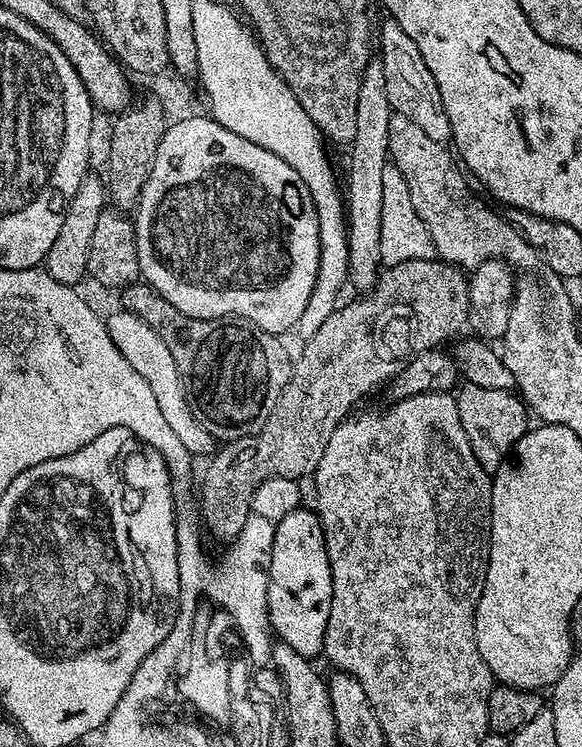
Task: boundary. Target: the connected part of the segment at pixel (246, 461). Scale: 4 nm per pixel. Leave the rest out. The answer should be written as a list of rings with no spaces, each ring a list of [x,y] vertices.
[[[442,259],[434,260],[415,260],[414,262],[398,262],[398,266],[390,266],[381,271],[380,279],[377,280],[375,288],[367,293],[363,298],[356,298],[353,304],[341,303],[332,312],[328,313],[328,317],[319,321],[315,325],[316,329],[312,332],[312,337],[304,344],[304,349],[300,352],[300,357],[295,357],[292,365],[292,377],[286,386],[286,390],[282,390],[282,394],[278,398],[278,402],[274,406],[274,410],[270,414],[270,418],[266,418],[266,426],[262,426],[262,430],[257,436],[246,436],[243,440],[237,440],[229,443],[227,446],[221,447],[207,461],[208,469],[204,472],[204,481],[200,484],[200,516],[204,519],[203,527],[213,532],[218,539],[223,542],[231,542],[235,540],[237,534],[242,530],[242,526],[246,526],[254,498],[254,490],[260,483],[267,480],[270,476],[278,478],[290,478],[291,480],[303,481],[304,476],[311,477],[316,471],[318,462],[322,462],[322,454],[326,450],[326,442],[330,442],[330,434],[334,434],[334,430],[341,422],[347,420],[353,411],[352,404],[356,404],[375,384],[391,381],[406,366],[406,362],[412,357],[422,354],[423,352],[433,351],[443,340],[451,341],[453,338],[459,337],[461,334],[467,333],[470,328],[470,313],[468,310],[468,276],[465,269],[457,268],[454,264],[448,264]]]

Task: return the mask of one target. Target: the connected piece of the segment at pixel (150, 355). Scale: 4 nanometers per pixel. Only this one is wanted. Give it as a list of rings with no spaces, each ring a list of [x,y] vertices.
[[[130,310],[119,311],[107,313],[106,316],[108,333],[114,346],[118,346],[118,350],[130,362],[130,366],[134,366],[134,370],[138,370],[138,374],[142,374],[142,378],[146,378],[147,384],[150,385],[150,391],[154,394],[154,399],[158,401],[158,408],[162,410],[162,416],[169,423],[170,430],[174,430],[178,442],[182,442],[182,446],[186,446],[186,450],[193,457],[211,457],[217,451],[218,441],[210,434],[210,430],[206,430],[206,426],[202,426],[194,418],[194,414],[190,410],[190,402],[184,396],[178,365],[175,364],[166,342],[162,342],[160,335],[150,326],[146,326],[146,322],[142,322],[142,318],[138,318],[138,314],[134,314]]]

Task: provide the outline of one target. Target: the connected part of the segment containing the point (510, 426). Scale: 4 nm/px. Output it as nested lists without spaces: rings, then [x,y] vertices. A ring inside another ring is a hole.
[[[467,382],[459,385],[455,398],[462,430],[466,430],[466,438],[470,442],[470,450],[474,450],[474,458],[478,458],[478,466],[495,474],[517,442],[529,431],[530,413],[524,401],[515,391],[489,390],[487,386],[474,386]]]

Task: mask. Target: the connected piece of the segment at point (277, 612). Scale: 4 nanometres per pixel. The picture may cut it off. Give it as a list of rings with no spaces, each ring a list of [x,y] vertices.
[[[311,507],[296,508],[275,521],[274,546],[268,571],[268,621],[279,643],[309,658],[324,650],[326,622],[332,605],[330,558],[326,554],[320,518]]]

